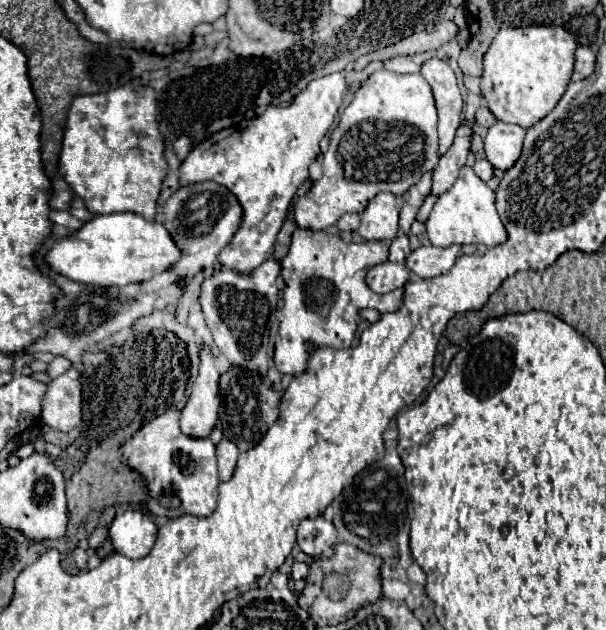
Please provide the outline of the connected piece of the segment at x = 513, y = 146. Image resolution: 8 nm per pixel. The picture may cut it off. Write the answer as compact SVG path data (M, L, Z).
M496 122L484 138L484 152L488 162L500 170L512 168L522 152L524 134L526 130L516 124Z

